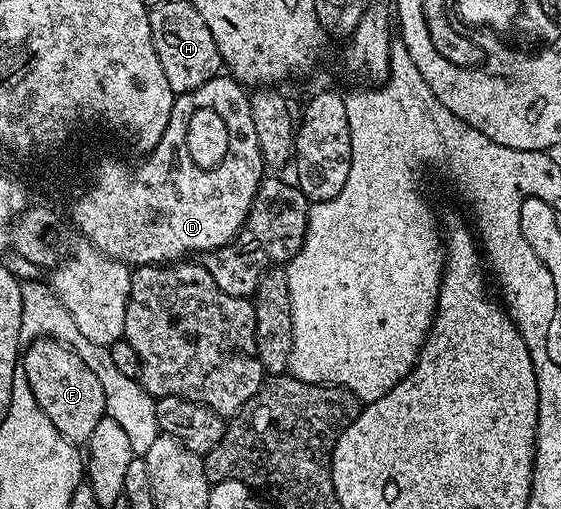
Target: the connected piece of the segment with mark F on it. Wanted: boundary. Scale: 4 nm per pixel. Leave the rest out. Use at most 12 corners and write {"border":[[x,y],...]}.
{"border":[[53,338],[20,360],[40,410],[82,446],[107,415],[102,380]]}

